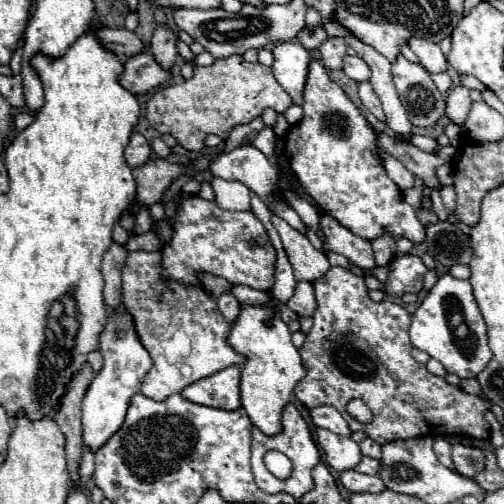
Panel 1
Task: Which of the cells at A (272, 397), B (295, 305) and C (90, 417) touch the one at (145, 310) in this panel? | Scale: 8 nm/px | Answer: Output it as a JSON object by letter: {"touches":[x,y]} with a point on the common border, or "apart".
{"A":{"touches":[232,347]},"B":"apart","C":{"touches":[140,344]}}

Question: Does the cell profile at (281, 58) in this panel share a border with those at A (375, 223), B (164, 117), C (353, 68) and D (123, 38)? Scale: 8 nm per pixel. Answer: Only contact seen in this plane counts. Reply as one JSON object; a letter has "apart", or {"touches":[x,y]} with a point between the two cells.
{"A":{"touches":[305,81]},"B":{"touches":[280,85]},"C":"apart","D":"apart"}

